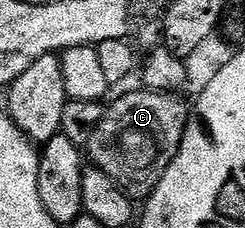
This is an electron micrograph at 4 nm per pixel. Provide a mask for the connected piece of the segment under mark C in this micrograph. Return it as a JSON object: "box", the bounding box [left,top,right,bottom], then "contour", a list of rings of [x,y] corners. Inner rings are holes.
{"box":[87,90,191,197],"contour":[[[136,90],[119,96],[113,104],[110,102],[106,106],[103,121],[99,121],[99,129],[95,129],[91,136],[87,155],[92,166],[107,173],[126,195],[147,197],[159,185],[161,174],[179,153],[191,107],[177,93]]]}

